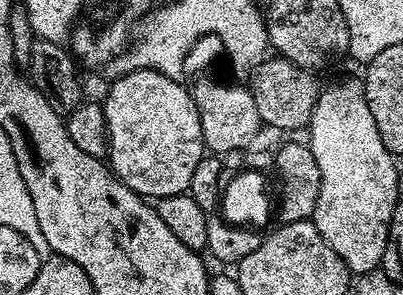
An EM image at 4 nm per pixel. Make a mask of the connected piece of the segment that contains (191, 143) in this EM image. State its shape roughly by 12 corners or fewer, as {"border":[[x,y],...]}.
{"border":[[128,71],[103,106],[113,174],[186,194],[207,154],[192,90]]}

